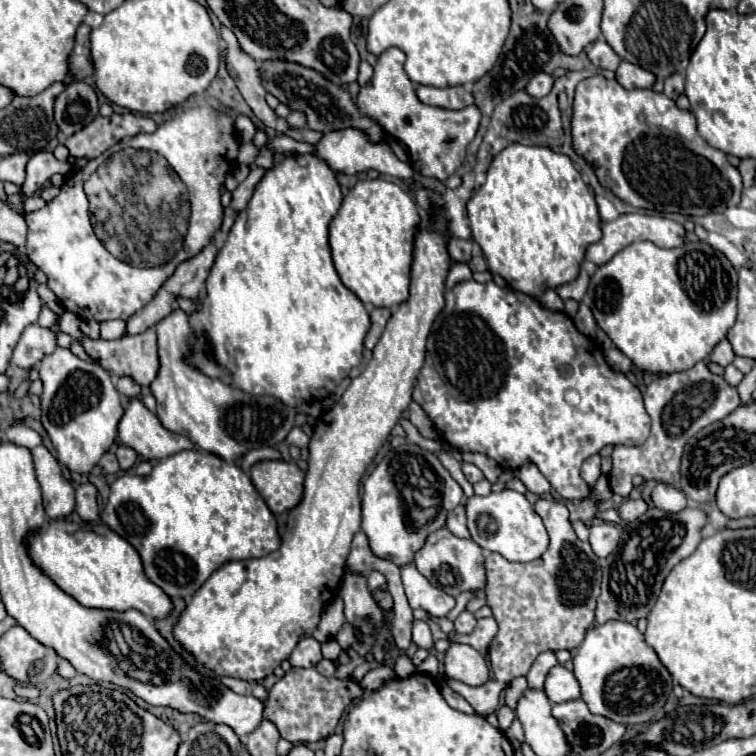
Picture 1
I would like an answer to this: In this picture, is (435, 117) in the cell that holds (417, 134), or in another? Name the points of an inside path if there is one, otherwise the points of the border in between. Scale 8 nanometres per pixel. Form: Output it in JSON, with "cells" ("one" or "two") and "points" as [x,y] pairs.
{"cells":"one","points":[[420,127]]}

